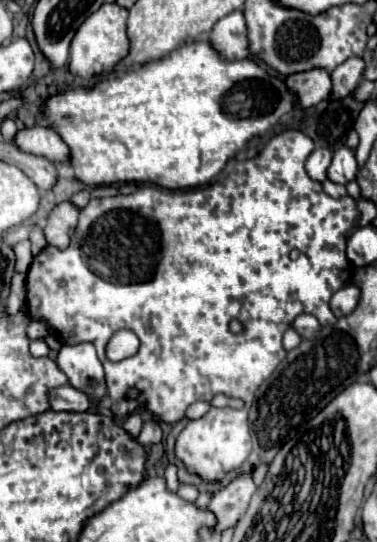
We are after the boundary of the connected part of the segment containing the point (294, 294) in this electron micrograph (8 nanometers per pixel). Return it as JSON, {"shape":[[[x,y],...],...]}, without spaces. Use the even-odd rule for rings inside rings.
{"shape":[[[286,130],[278,136],[274,136],[266,148],[252,160],[230,160],[224,168],[224,178],[220,182],[214,182],[210,186],[202,186],[202,188],[190,188],[190,190],[164,190],[158,186],[140,186],[136,192],[128,194],[128,196],[110,196],[110,198],[92,198],[88,202],[86,208],[80,210],[80,220],[76,226],[76,232],[72,236],[72,242],[66,250],[58,250],[52,246],[46,246],[34,260],[32,266],[28,270],[26,276],[26,306],[30,316],[38,316],[38,318],[46,318],[52,328],[56,330],[56,336],[64,342],[64,344],[80,344],[80,342],[92,342],[96,346],[98,358],[104,364],[104,370],[108,374],[108,396],[112,396],[112,404],[110,410],[116,416],[126,416],[138,410],[138,406],[142,406],[146,402],[146,408],[160,420],[160,422],[168,422],[174,424],[184,416],[184,410],[196,402],[196,400],[206,400],[210,402],[216,394],[228,394],[232,398],[240,398],[244,400],[244,408],[242,410],[232,410],[232,408],[210,408],[204,418],[198,418],[194,422],[190,422],[178,442],[176,442],[176,458],[200,458],[200,478],[208,480],[208,482],[220,482],[226,474],[238,470],[248,454],[252,452],[252,440],[250,440],[250,428],[248,428],[248,410],[254,398],[254,392],[260,388],[260,384],[264,380],[268,380],[268,376],[274,372],[274,368],[286,358],[286,350],[282,346],[282,336],[286,332],[286,328],[294,322],[294,318],[302,312],[308,312],[312,316],[316,316],[320,320],[322,326],[334,324],[336,316],[332,314],[328,302],[332,298],[332,294],[340,288],[344,288],[348,284],[350,272],[354,272],[354,264],[350,264],[350,260],[346,258],[346,234],[350,230],[354,230],[358,226],[360,220],[360,212],[356,208],[356,200],[352,196],[342,196],[342,198],[332,198],[322,190],[322,184],[312,180],[306,170],[304,170],[304,162],[310,156],[310,152],[314,150],[314,144],[308,136],[304,136],[298,130]],[[238,320],[242,324],[242,332],[234,334],[230,332],[230,322]],[[116,330],[132,330],[138,338],[140,338],[140,356],[130,356],[124,358],[120,362],[110,362],[106,358],[106,344],[110,342],[112,334]],[[128,388],[136,388],[140,391],[140,396],[136,398],[136,404],[132,404],[132,400],[120,400],[120,396],[124,396],[124,392]]]}

